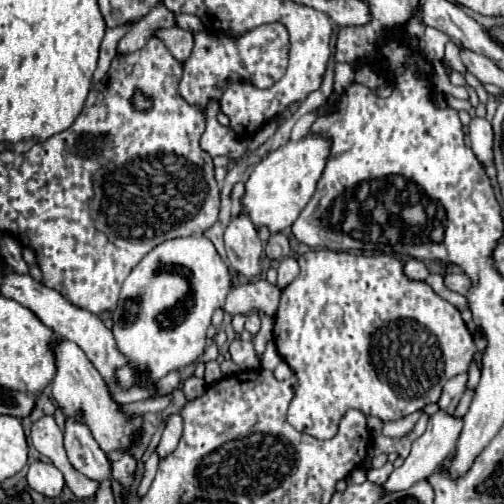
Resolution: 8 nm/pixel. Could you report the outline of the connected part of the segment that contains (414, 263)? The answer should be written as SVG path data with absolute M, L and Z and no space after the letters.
M410 258L410 260L404 262L404 274L406 274L410 280L424 280L424 278L428 276L428 270L426 270L424 262Z

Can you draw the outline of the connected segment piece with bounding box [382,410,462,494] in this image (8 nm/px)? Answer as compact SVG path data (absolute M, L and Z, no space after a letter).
M440 410L428 420L428 428L426 432L412 442L412 450L408 454L408 458L404 460L404 464L400 468L394 468L394 472L388 476L388 480L382 484L382 490L384 494L388 492L398 492L398 490L406 490L410 486L414 486L416 482L428 478L444 460L446 456L456 448L456 440L460 436L460 430L462 430L462 420L456 420L452 418L450 414L442 414Z

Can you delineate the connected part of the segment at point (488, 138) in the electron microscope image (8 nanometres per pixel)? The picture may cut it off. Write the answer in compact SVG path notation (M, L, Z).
M472 118L470 122L470 142L472 142L472 152L476 158L484 164L492 164L492 124L486 118Z

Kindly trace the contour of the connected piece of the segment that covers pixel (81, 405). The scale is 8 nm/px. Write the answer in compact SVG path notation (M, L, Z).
M54 336L52 350L56 356L56 376L52 380L54 400L64 410L64 414L68 414L72 418L80 418L82 422L88 424L96 442L102 446L102 450L112 460L112 476L126 490L128 484L132 482L132 472L136 468L136 460L130 458L128 454L124 454L124 448L128 446L128 442L132 438L132 430L140 426L140 420L134 416L126 416L126 414L118 412L118 404L110 398L108 386L104 384L100 372L92 366L92 362L86 358L86 354L76 344L72 344L70 340Z

